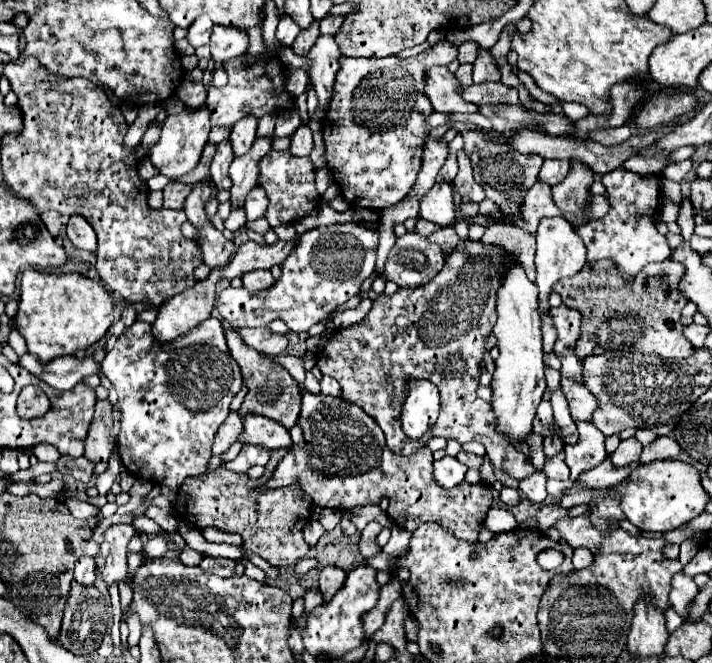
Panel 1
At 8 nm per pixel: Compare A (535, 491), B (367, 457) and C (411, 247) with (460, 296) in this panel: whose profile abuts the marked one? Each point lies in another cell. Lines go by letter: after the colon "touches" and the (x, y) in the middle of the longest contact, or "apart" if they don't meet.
A: touches (527, 476)
B: touches (380, 428)
C: touches (428, 281)

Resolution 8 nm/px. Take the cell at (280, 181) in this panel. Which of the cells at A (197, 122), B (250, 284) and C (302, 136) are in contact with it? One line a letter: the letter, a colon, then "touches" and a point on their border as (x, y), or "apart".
A: apart
B: apart
C: touches (297, 156)

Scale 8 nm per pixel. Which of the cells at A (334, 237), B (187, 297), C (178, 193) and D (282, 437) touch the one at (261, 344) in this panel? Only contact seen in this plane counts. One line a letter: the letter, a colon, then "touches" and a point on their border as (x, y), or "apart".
A: touches (251, 326)
B: apart
C: apart
D: apart

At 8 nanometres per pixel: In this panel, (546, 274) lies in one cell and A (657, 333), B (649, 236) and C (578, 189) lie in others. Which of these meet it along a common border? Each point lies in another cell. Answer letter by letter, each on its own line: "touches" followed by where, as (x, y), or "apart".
A: touches (568, 276)
B: touches (583, 244)
C: touches (568, 222)

